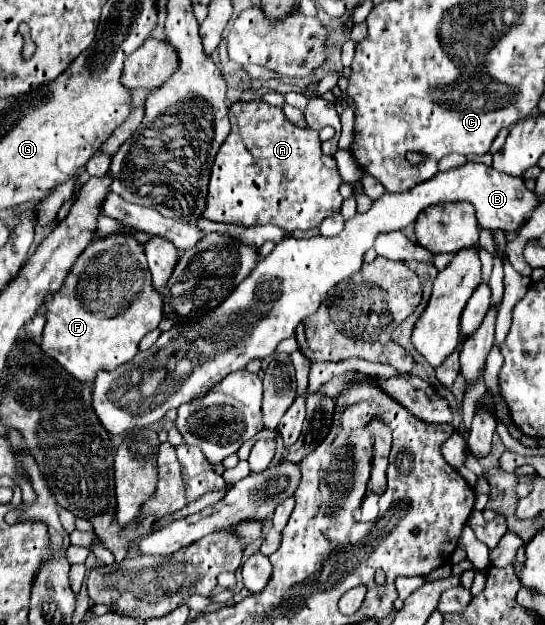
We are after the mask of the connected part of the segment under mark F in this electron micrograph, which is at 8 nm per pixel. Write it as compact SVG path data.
M111 236L111 240L95 240L95 244L89 244L83 254L77 258L77 262L73 264L73 268L69 270L63 286L59 288L59 292L51 294L47 300L45 300L45 318L47 318L47 324L43 328L43 336L41 336L41 350L51 356L67 374L71 374L73 378L77 378L81 384L89 384L93 386L95 382L95 376L99 370L113 370L125 362L129 362L137 352L139 352L139 342L141 338L155 330L159 326L159 322L163 320L163 300L161 300L161 294L155 292L155 288L151 288L151 272L147 268L147 260L145 260L145 254L143 254L143 248L139 248L139 244L135 244L135 240L127 240L127 236Z

